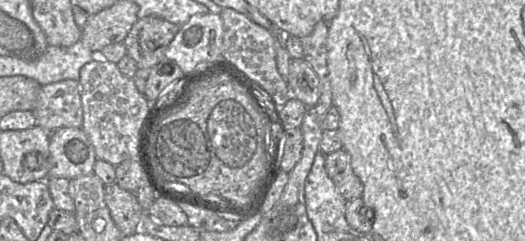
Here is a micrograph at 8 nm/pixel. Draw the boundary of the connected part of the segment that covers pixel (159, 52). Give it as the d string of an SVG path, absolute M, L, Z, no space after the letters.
M162 18L138 19L124 39L129 55L138 69L151 68L165 57L165 51L181 26Z

